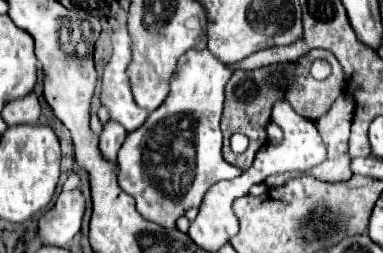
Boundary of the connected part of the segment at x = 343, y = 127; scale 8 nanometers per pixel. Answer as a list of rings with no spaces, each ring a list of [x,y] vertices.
[[[343,95],[339,97],[327,115],[319,117],[315,121],[317,131],[321,133],[321,139],[327,147],[327,159],[307,171],[307,175],[313,175],[315,179],[337,183],[351,179],[351,157],[347,155],[347,139],[349,139],[349,127],[353,119],[353,97]]]

